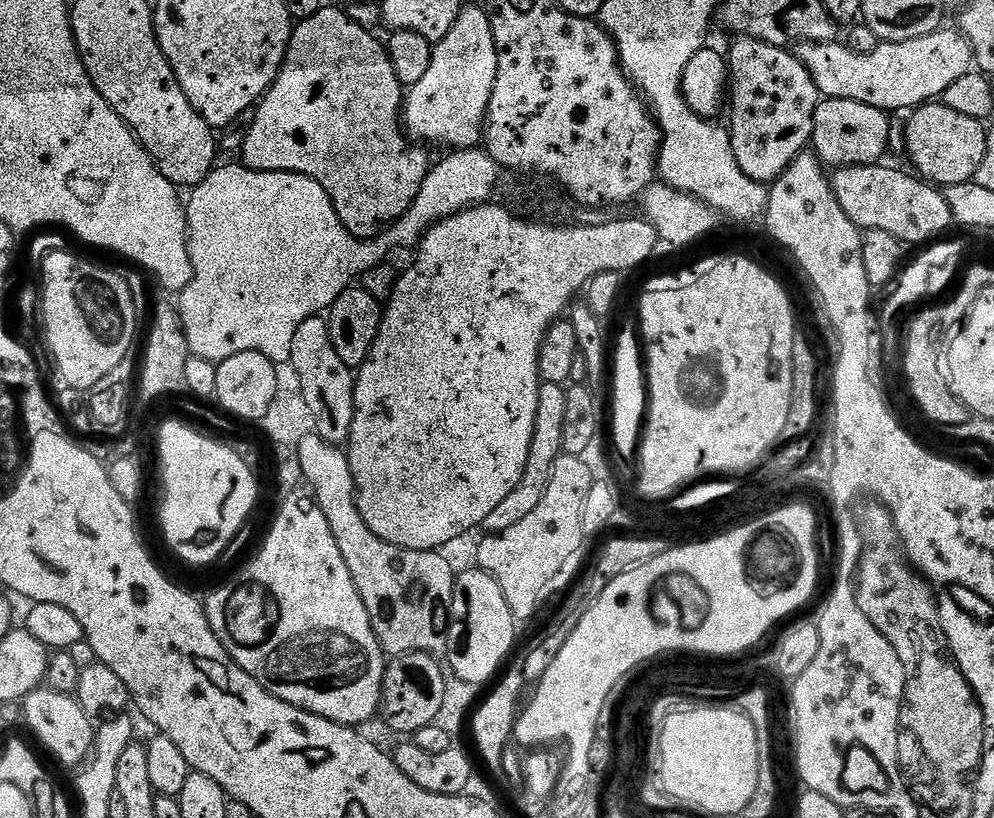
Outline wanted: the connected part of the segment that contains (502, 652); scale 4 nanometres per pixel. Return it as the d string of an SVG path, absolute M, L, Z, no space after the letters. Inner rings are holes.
M472 566L469 572L461 571L456 577L450 605L450 623L448 626L450 643L446 649L446 657L448 656L446 664L451 675L471 686L486 683L496 671L499 673L505 667L504 659L511 654L512 647L516 644L516 627L518 627L518 621L512 615L510 606L506 602L506 594L502 594L502 586L498 586L498 582L494 582L491 574L480 571L479 567L476 566Z

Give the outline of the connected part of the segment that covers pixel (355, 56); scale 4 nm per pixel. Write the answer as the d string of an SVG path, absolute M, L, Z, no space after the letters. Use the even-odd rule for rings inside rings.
M331 6L299 21L293 27L288 53L276 81L255 105L254 124L242 149L246 168L259 172L297 172L314 178L330 194L342 226L359 240L374 239L410 210L430 167L427 154L408 145L409 137L402 127L406 88L390 62L387 47L372 36L375 35L369 29L354 23L347 11L339 12Z

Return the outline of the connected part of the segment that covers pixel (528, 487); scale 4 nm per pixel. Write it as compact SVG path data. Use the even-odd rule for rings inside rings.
M541 383L538 390L538 414L534 418L534 438L530 438L530 454L526 458L526 470L518 486L505 498L502 506L496 507L484 520L482 528L485 533L510 530L510 526L522 522L522 518L527 518L538 507L538 502L542 502L542 494L546 494L546 486L550 486L554 462L558 462L558 458L564 452L562 426L565 422L565 385Z

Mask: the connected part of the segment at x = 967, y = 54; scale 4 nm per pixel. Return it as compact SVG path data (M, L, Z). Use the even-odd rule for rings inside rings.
M941 27L939 32L931 32L922 38L910 38L906 42L881 42L872 52L856 52L849 48L847 43L831 40L821 44L799 45L795 54L806 66L806 70L810 70L821 97L829 100L846 98L850 102L866 102L866 106L874 106L883 112L895 114L903 108L915 110L922 104L939 101L944 92L950 90L954 82L958 82L958 78L973 71L974 53L971 42L964 37L963 32L955 27L948 27Z

